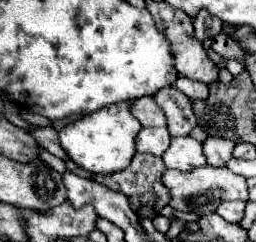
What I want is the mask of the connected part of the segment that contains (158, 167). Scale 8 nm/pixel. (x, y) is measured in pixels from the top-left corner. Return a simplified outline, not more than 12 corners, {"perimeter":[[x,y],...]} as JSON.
{"perimeter":[[136,154],[126,170],[94,180],[122,192],[140,218],[154,218],[170,202],[166,166]]}

